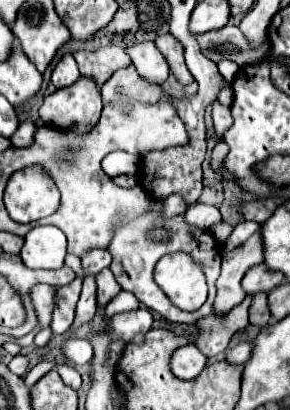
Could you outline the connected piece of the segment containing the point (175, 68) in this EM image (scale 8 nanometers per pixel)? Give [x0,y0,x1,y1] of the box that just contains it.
[154,34,194,84]

